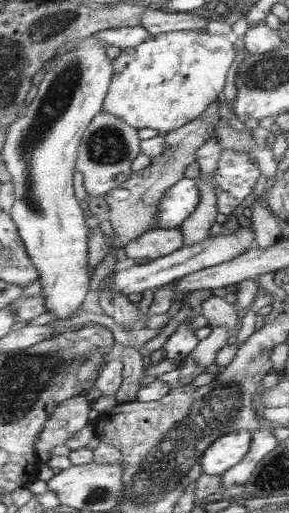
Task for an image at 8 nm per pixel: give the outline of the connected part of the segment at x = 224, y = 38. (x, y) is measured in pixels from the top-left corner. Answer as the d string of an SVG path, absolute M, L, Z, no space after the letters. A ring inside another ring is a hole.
M202 29L152 35L140 46L124 49L120 56L112 60L114 78L103 111L119 116L134 128L154 128L161 134L178 130L205 114L209 106L218 101L218 94L226 89L236 56L236 41L231 35L210 36Z

